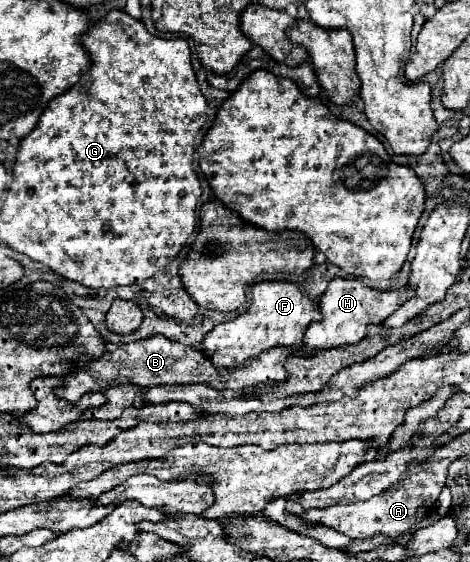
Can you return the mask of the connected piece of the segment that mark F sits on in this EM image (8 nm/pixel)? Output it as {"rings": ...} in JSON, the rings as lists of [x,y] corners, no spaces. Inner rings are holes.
{"rings":[[[286,280],[258,282],[252,286],[252,302],[248,310],[214,328],[202,342],[202,352],[206,352],[206,356],[218,368],[238,366],[244,364],[248,358],[258,356],[274,346],[300,348],[308,324],[318,322],[320,318],[322,316],[318,302],[312,300],[306,292],[302,292],[296,284]]]}

